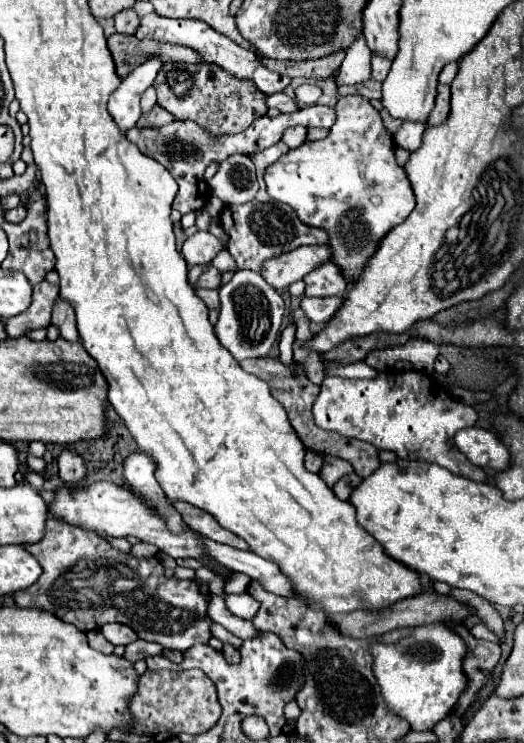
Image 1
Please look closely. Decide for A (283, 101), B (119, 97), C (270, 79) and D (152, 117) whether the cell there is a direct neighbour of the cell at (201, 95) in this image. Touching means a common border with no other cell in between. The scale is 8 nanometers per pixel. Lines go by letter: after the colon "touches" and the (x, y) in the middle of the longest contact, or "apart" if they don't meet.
A: touches (266, 103)
B: touches (157, 74)
C: touches (236, 76)
D: touches (166, 110)

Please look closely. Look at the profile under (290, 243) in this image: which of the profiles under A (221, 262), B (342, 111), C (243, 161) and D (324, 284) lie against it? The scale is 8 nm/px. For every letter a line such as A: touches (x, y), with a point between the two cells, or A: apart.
A: touches (232, 258)
B: touches (289, 204)
C: touches (257, 183)
D: apart

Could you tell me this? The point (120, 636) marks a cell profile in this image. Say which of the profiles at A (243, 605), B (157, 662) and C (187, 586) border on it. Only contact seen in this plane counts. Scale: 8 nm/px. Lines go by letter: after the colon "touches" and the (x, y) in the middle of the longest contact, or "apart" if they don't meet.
A: apart
B: apart
C: touches (121, 623)

